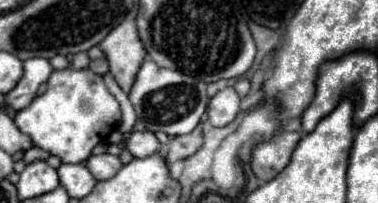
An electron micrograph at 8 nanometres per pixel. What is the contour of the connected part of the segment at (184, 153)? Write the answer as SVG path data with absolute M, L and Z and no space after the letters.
M201 125L191 131L189 135L181 135L181 137L173 137L171 143L165 149L165 161L167 165L179 161L179 159L187 159L191 157L203 143L203 135L201 135Z

